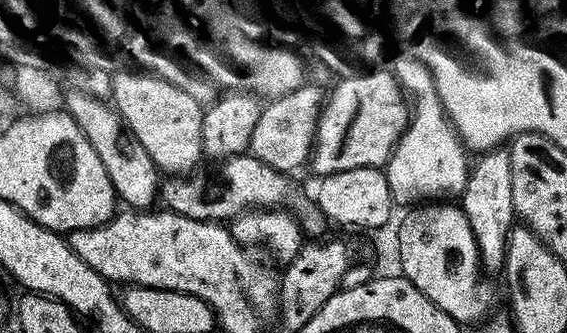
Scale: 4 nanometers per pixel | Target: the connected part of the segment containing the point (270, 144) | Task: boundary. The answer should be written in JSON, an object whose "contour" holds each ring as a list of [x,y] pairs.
{"contour":[[[305,83],[282,97],[273,98],[262,108],[254,127],[249,152],[256,159],[270,165],[280,174],[293,174],[309,162],[316,137],[317,121],[326,98],[323,88],[316,83]]]}

